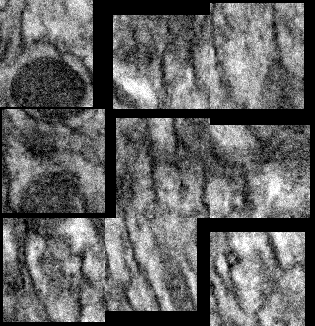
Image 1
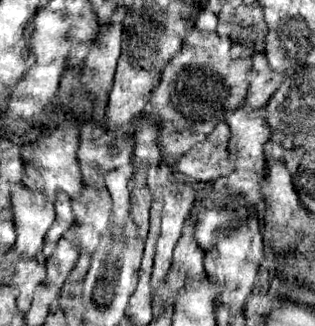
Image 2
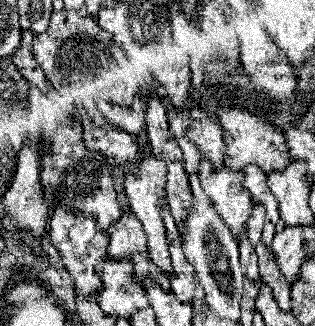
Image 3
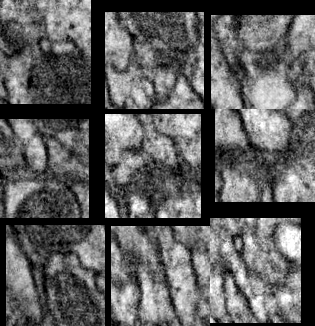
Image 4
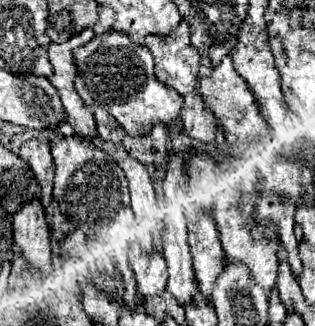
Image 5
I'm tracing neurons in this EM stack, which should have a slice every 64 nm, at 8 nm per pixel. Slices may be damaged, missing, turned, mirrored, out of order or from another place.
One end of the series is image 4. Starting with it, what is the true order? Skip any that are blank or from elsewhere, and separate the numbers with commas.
4, 5, 1, 3, 2

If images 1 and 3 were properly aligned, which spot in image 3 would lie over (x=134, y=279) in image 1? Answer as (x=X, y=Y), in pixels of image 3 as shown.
(x=181, y=275)

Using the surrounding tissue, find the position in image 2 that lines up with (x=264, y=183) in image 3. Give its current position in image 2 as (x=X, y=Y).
(x=57, y=218)

